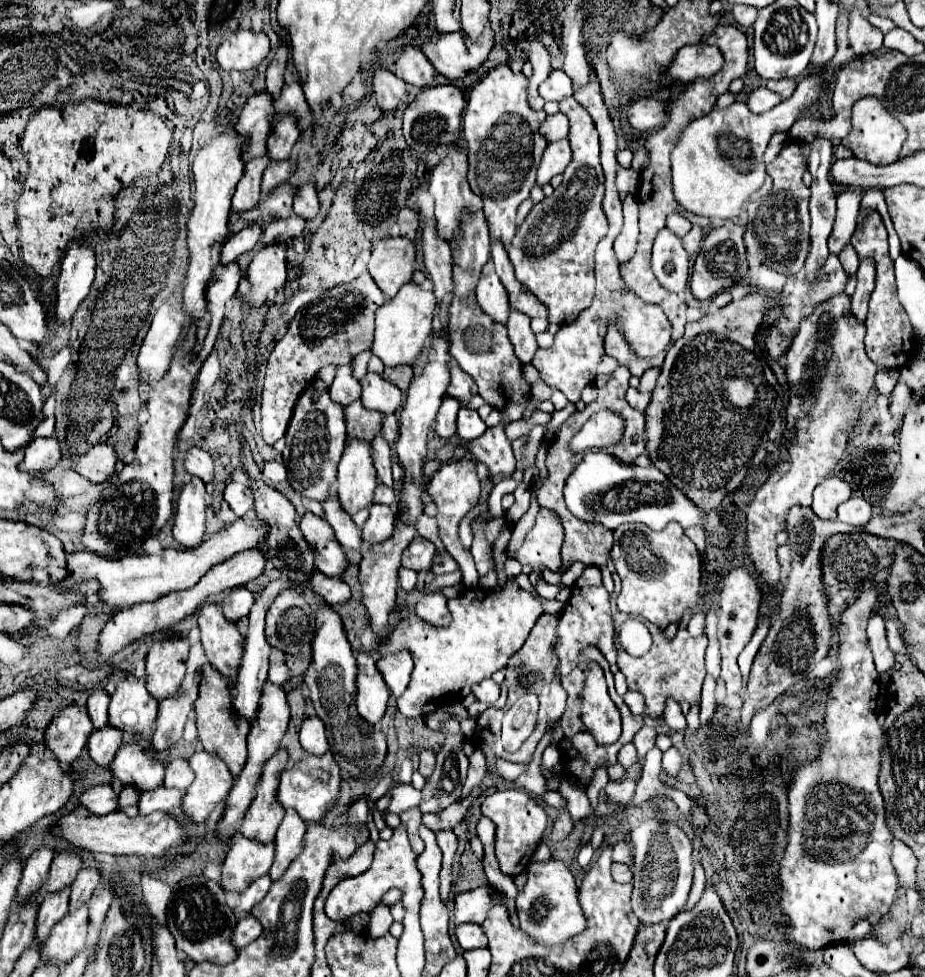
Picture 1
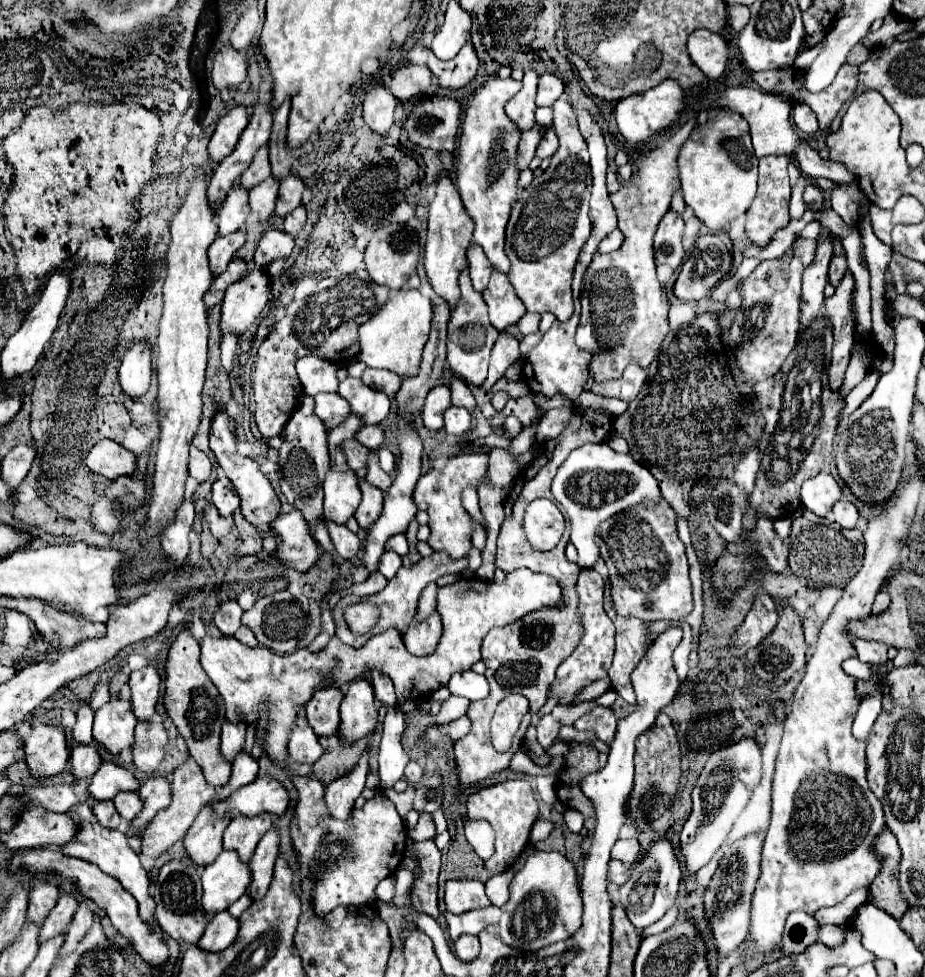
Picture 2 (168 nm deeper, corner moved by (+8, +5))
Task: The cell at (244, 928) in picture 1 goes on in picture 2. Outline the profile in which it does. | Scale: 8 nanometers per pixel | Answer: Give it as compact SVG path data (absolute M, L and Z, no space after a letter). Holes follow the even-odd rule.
M224 910L210 920L206 932L202 934L202 940L198 940L196 946L206 952L222 952L234 942L236 936L238 936L238 920Z

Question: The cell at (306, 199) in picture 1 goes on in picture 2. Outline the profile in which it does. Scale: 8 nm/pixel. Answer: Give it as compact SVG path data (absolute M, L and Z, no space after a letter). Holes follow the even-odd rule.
M298 206L292 214L286 216L286 220L284 220L284 232L292 234L292 236L298 236L300 230L304 228L304 224L306 224L306 210L304 210L304 206Z

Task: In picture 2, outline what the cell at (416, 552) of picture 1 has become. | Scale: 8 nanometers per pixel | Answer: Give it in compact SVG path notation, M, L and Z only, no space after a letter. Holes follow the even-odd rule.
M398 534L398 536L392 536L390 540L386 540L386 550L394 550L396 554L406 556L406 552L408 552L406 536L404 536L404 534Z

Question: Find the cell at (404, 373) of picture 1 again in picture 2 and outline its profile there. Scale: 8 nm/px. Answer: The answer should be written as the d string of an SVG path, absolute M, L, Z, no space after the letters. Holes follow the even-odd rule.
M366 368L362 374L362 382L370 388L384 392L390 398L394 398L394 394L398 392L398 388L402 384L402 380L396 374L388 372L388 370L376 370L376 368Z

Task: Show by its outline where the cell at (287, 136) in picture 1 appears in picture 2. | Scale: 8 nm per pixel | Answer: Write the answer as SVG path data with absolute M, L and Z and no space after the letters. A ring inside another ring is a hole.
M262 146L262 148L256 152L252 164L250 164L248 170L240 176L240 186L242 186L244 190L250 190L250 188L258 186L262 180L266 180L266 178L270 176L270 160L268 160L268 150L266 150L266 148L268 148L268 146Z

